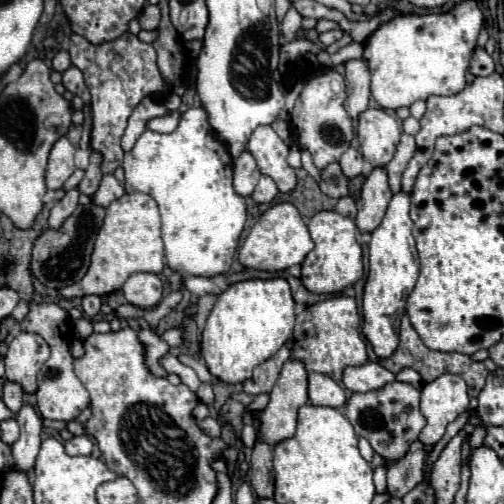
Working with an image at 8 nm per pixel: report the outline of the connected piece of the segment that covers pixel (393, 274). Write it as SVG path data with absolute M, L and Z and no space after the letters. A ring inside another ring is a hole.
M400 190L392 196L384 220L372 232L372 240L368 244L369 272L362 300L362 332L370 340L378 358L388 358L392 356L394 348L398 348L398 324L402 320L402 312L406 310L406 296L410 296L410 292L414 290L420 272L412 224L414 222L410 220L410 194Z

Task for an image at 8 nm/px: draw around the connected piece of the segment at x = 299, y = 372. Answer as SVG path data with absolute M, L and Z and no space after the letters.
M288 360L282 366L270 402L262 410L262 440L278 444L296 432L296 412L308 402L308 372L300 360Z

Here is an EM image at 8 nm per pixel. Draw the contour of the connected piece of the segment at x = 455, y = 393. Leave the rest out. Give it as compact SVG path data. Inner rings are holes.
M442 374L436 380L422 386L420 410L428 424L420 432L418 440L426 446L434 446L446 432L446 426L468 408L466 382L458 374Z

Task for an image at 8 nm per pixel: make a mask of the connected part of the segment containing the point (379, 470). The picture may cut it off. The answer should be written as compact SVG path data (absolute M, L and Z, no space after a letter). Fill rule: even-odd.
M381 465L377 467L373 472L373 481L378 494L386 494L386 470L384 466Z

